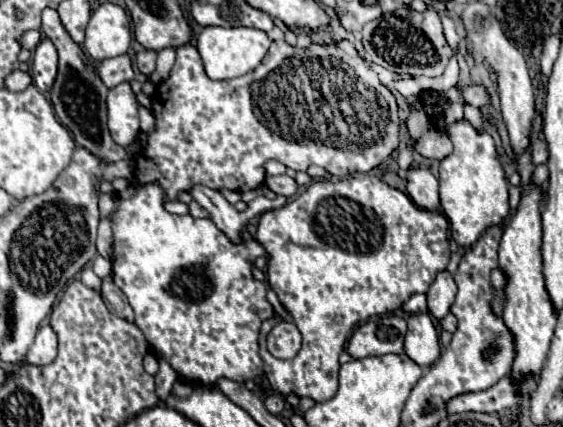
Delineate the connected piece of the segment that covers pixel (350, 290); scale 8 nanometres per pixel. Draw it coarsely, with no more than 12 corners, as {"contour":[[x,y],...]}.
{"contour":[[371,174],[261,216],[303,348],[275,392],[325,402],[353,328],[425,294],[449,222]]}

